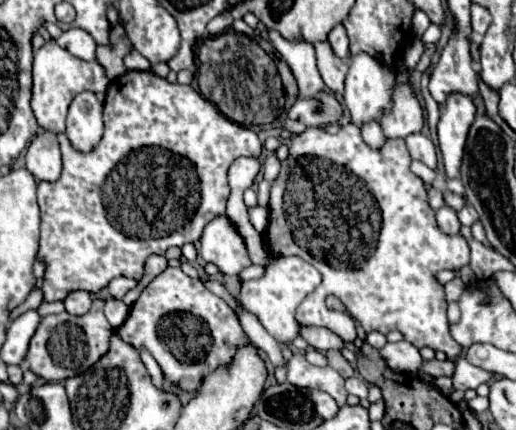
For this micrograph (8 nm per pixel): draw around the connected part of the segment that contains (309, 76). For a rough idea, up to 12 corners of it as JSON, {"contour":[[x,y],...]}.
{"contour":[[270,31],[270,41],[290,65],[300,99],[326,85],[310,43],[292,43]]}

